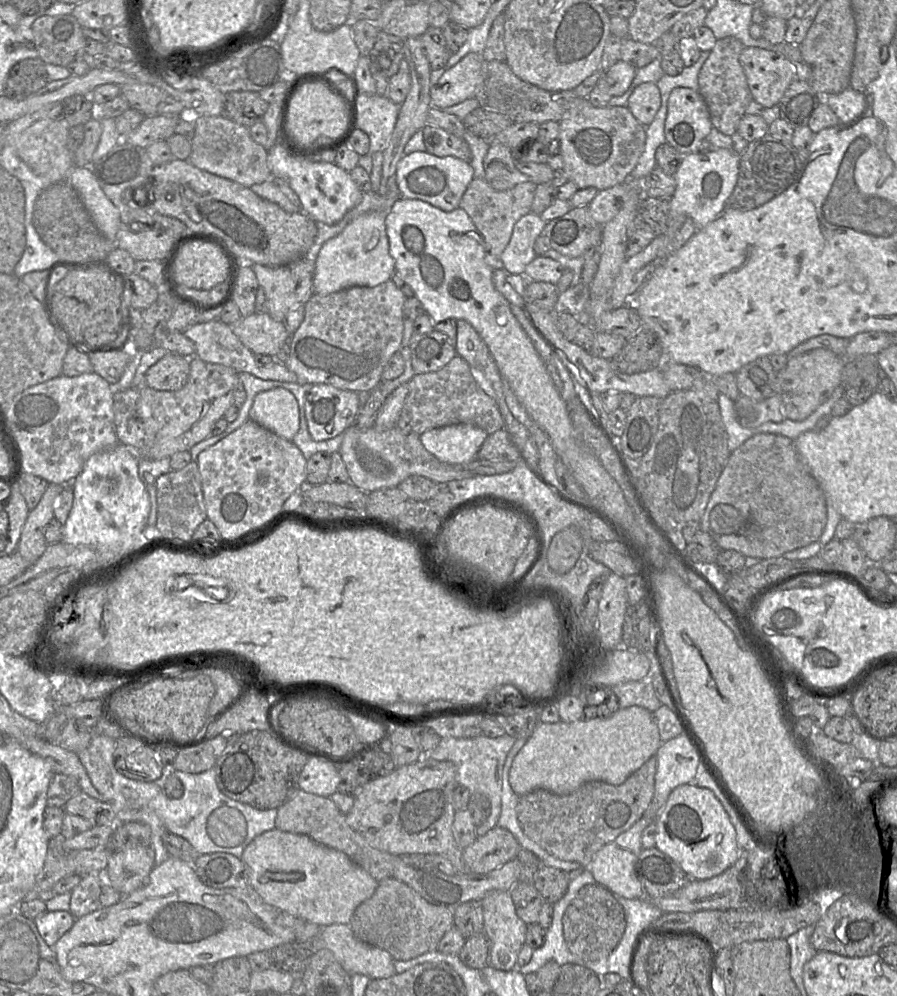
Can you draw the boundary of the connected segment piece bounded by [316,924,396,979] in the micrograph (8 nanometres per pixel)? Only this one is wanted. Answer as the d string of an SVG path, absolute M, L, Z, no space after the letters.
M347 924L323 927L316 939L317 947L332 952L350 975L361 974L369 979L382 979L396 974L391 955L358 940Z

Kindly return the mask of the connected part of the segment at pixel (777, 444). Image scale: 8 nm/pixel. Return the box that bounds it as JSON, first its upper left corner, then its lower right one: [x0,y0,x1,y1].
[700,433,827,559]

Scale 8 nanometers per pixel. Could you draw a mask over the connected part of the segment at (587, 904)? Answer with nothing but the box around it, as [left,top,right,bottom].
[562,883,626,961]

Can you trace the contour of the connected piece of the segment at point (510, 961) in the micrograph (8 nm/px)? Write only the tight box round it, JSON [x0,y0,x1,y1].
[481,891,527,971]

